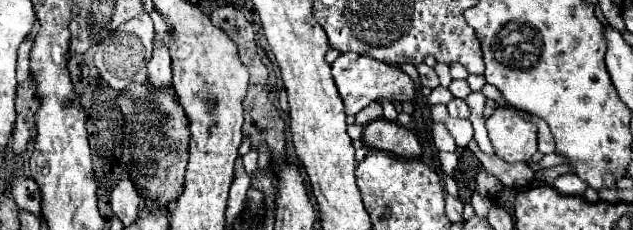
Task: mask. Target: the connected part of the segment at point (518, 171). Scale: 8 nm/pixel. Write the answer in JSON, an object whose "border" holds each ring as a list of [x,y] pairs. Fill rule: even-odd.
{"border":[[[470,141],[470,149],[476,153],[476,157],[482,161],[482,165],[486,169],[490,169],[490,173],[494,177],[498,177],[506,187],[526,187],[534,181],[534,171],[524,165],[524,163],[506,163],[500,157],[488,157],[484,155],[478,145],[474,141]]]}

